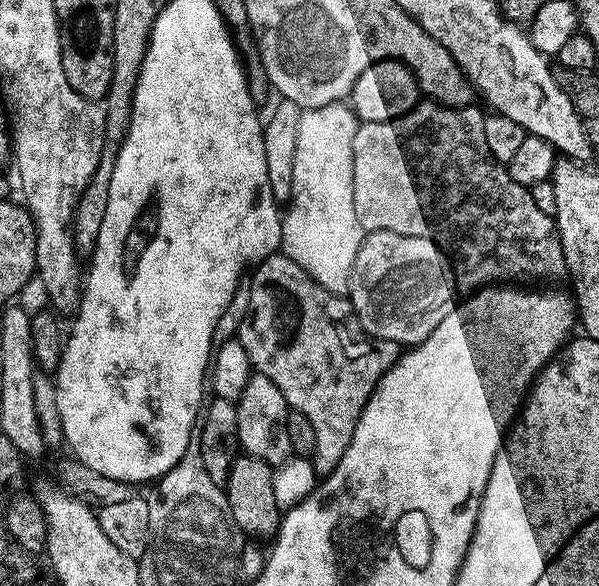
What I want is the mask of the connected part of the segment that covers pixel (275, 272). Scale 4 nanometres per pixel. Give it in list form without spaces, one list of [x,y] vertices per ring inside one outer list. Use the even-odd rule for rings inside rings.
[[[275,255],[266,263],[260,264],[256,269],[259,270],[256,271],[255,278],[250,278],[249,281],[249,307],[245,311],[245,315],[239,324],[237,334],[238,341],[244,345],[254,372],[264,373],[269,379],[273,379],[273,383],[277,383],[281,395],[287,400],[288,406],[297,411],[301,411],[301,415],[305,415],[305,419],[309,419],[309,423],[313,427],[313,432],[317,434],[315,454],[309,459],[311,464],[315,467],[316,474],[326,475],[332,473],[337,467],[341,455],[345,455],[345,447],[349,447],[349,439],[353,439],[353,431],[361,419],[361,411],[366,407],[368,399],[373,395],[376,384],[382,379],[384,373],[389,372],[389,370],[399,362],[401,346],[395,341],[386,341],[385,339],[372,337],[370,333],[366,333],[362,323],[359,321],[359,316],[357,316],[354,309],[351,308],[350,300],[348,300],[346,296],[329,291],[324,285],[313,280],[313,278],[303,270],[302,264],[300,264],[296,258],[286,255]]]

